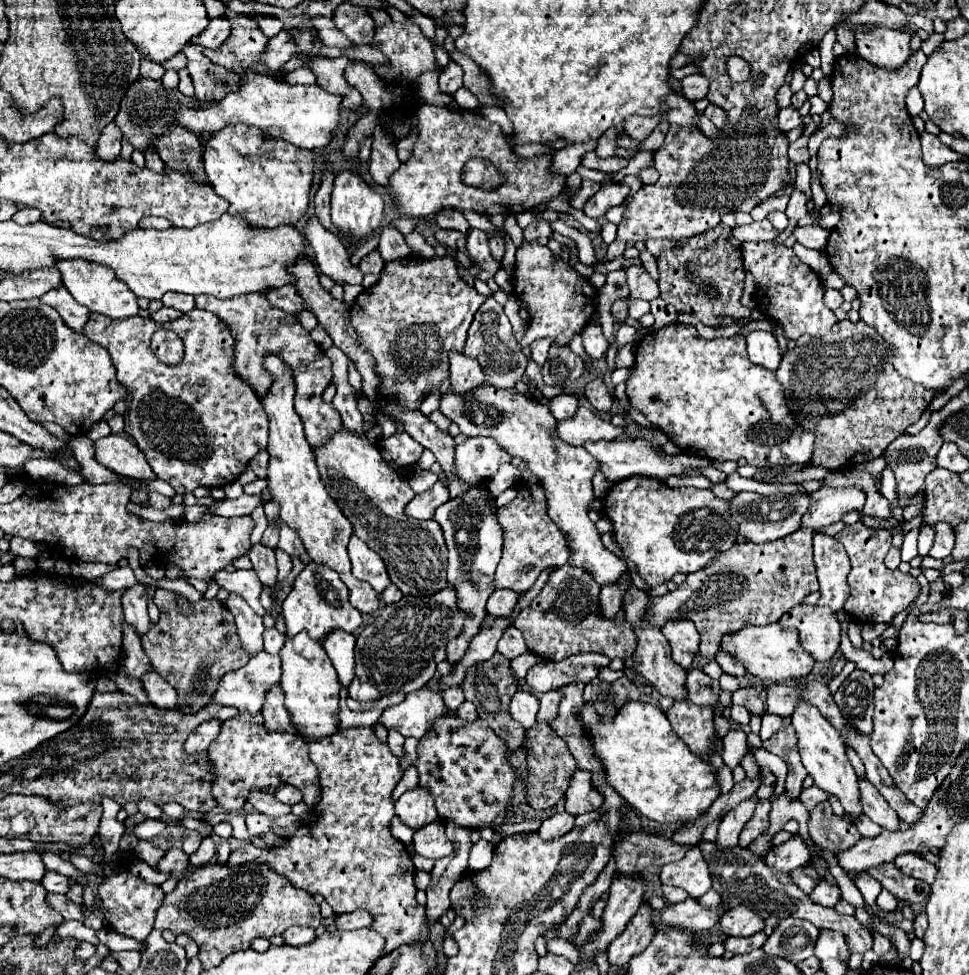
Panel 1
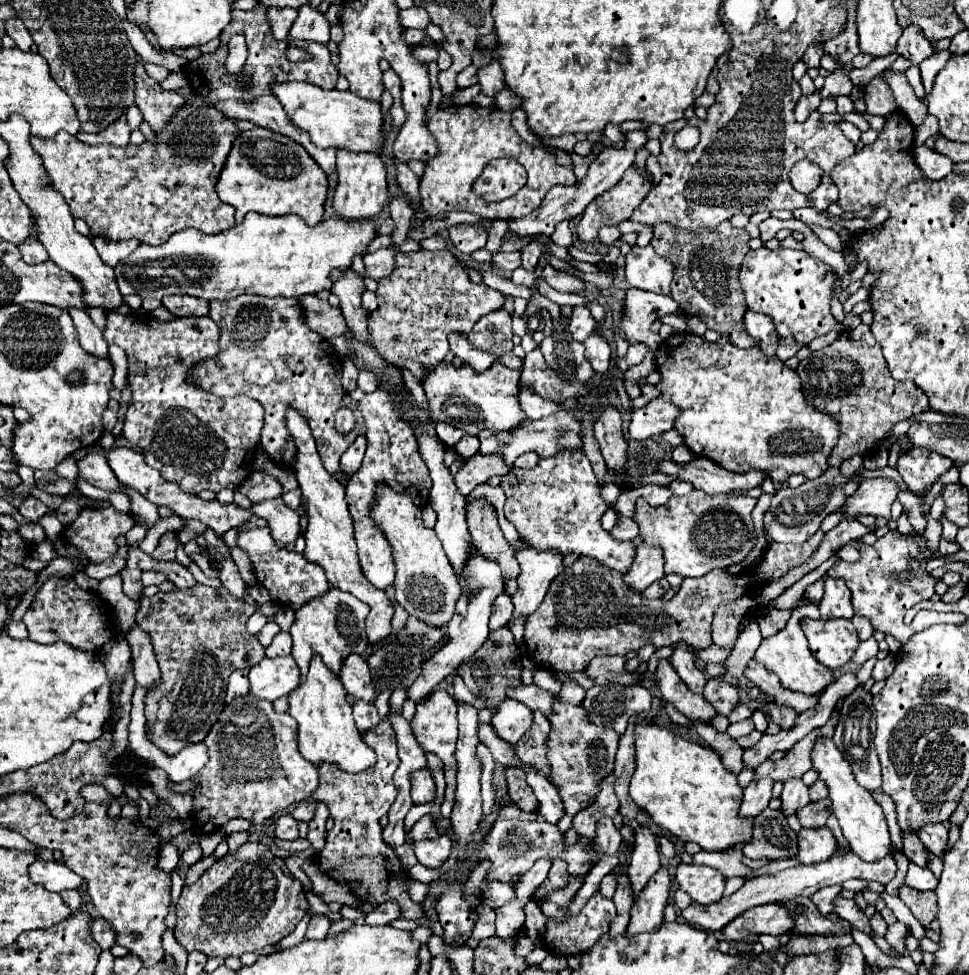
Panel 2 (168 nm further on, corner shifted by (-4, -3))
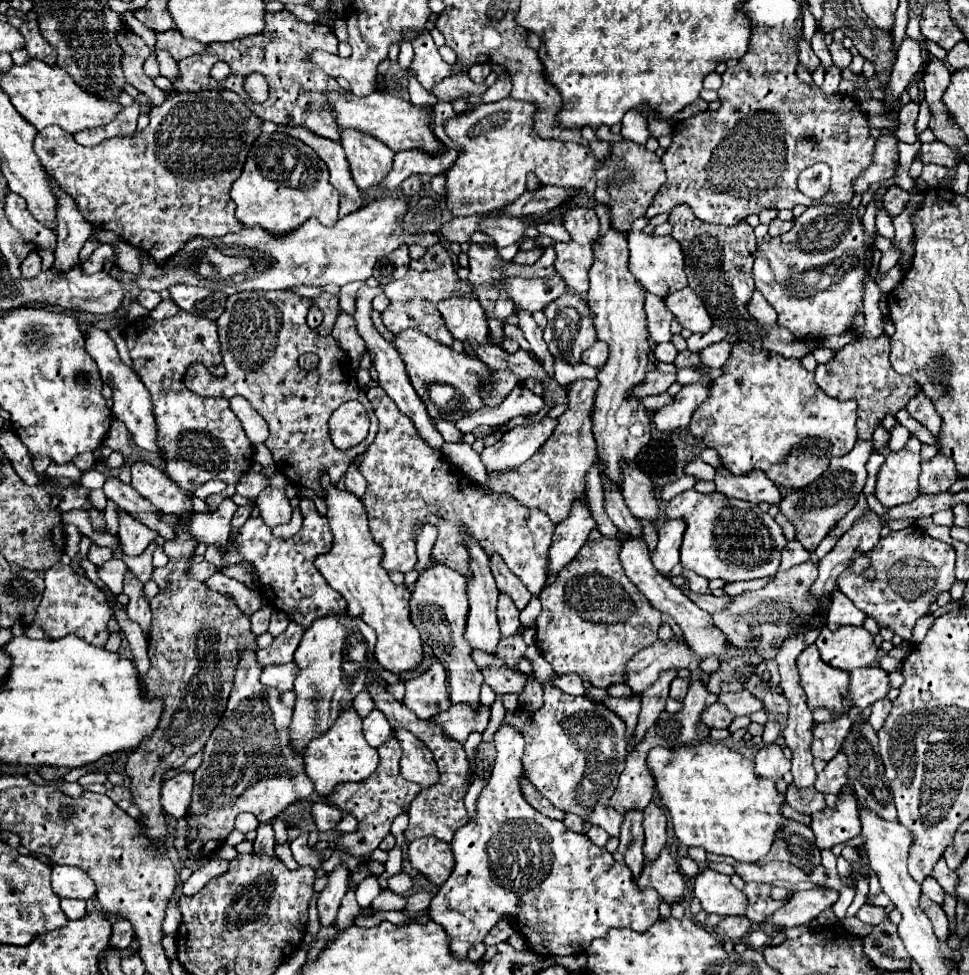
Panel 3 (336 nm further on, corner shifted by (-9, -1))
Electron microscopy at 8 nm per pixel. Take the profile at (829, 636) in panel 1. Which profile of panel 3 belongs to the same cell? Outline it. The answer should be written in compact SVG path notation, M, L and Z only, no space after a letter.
M824 626L820 630L816 646L826 664L844 672L870 666L878 656L872 634L862 626L842 626L836 632Z

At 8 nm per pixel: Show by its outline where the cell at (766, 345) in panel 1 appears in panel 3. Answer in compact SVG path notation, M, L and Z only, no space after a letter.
M754 290L754 296L748 302L748 312L760 324L776 324L776 310L764 300L764 296L758 290Z

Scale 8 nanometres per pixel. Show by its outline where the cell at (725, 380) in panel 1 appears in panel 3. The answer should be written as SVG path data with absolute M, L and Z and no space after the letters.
M738 342L732 346L732 356L722 368L722 378L710 386L710 396L702 402L692 420L690 432L702 438L708 448L718 450L722 464L728 472L742 476L754 470L766 472L776 484L790 490L800 490L812 484L828 470L832 456L848 454L856 440L856 400L836 400L824 394L824 390L812 382L814 374L808 372L800 360L782 358L768 350L756 350L750 344Z

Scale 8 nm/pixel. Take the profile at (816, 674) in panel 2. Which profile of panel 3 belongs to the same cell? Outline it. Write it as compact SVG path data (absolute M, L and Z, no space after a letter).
M814 644L800 654L798 668L802 678L800 684L812 710L826 708L832 716L842 716L852 710L852 704L846 704L850 674L824 664Z

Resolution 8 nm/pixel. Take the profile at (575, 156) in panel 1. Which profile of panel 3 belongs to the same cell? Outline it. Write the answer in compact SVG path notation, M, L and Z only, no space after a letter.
M626 112L622 120L622 136L636 144L646 144L650 138L648 118L642 116L642 112Z

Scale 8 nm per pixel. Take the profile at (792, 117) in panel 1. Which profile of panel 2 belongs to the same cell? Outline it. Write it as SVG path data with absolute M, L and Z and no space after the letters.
M819 90L813 92L811 96L803 96L803 98L797 102L797 106L795 106L795 122L805 122L807 116L809 116L813 110L819 108L819 104L821 104Z

